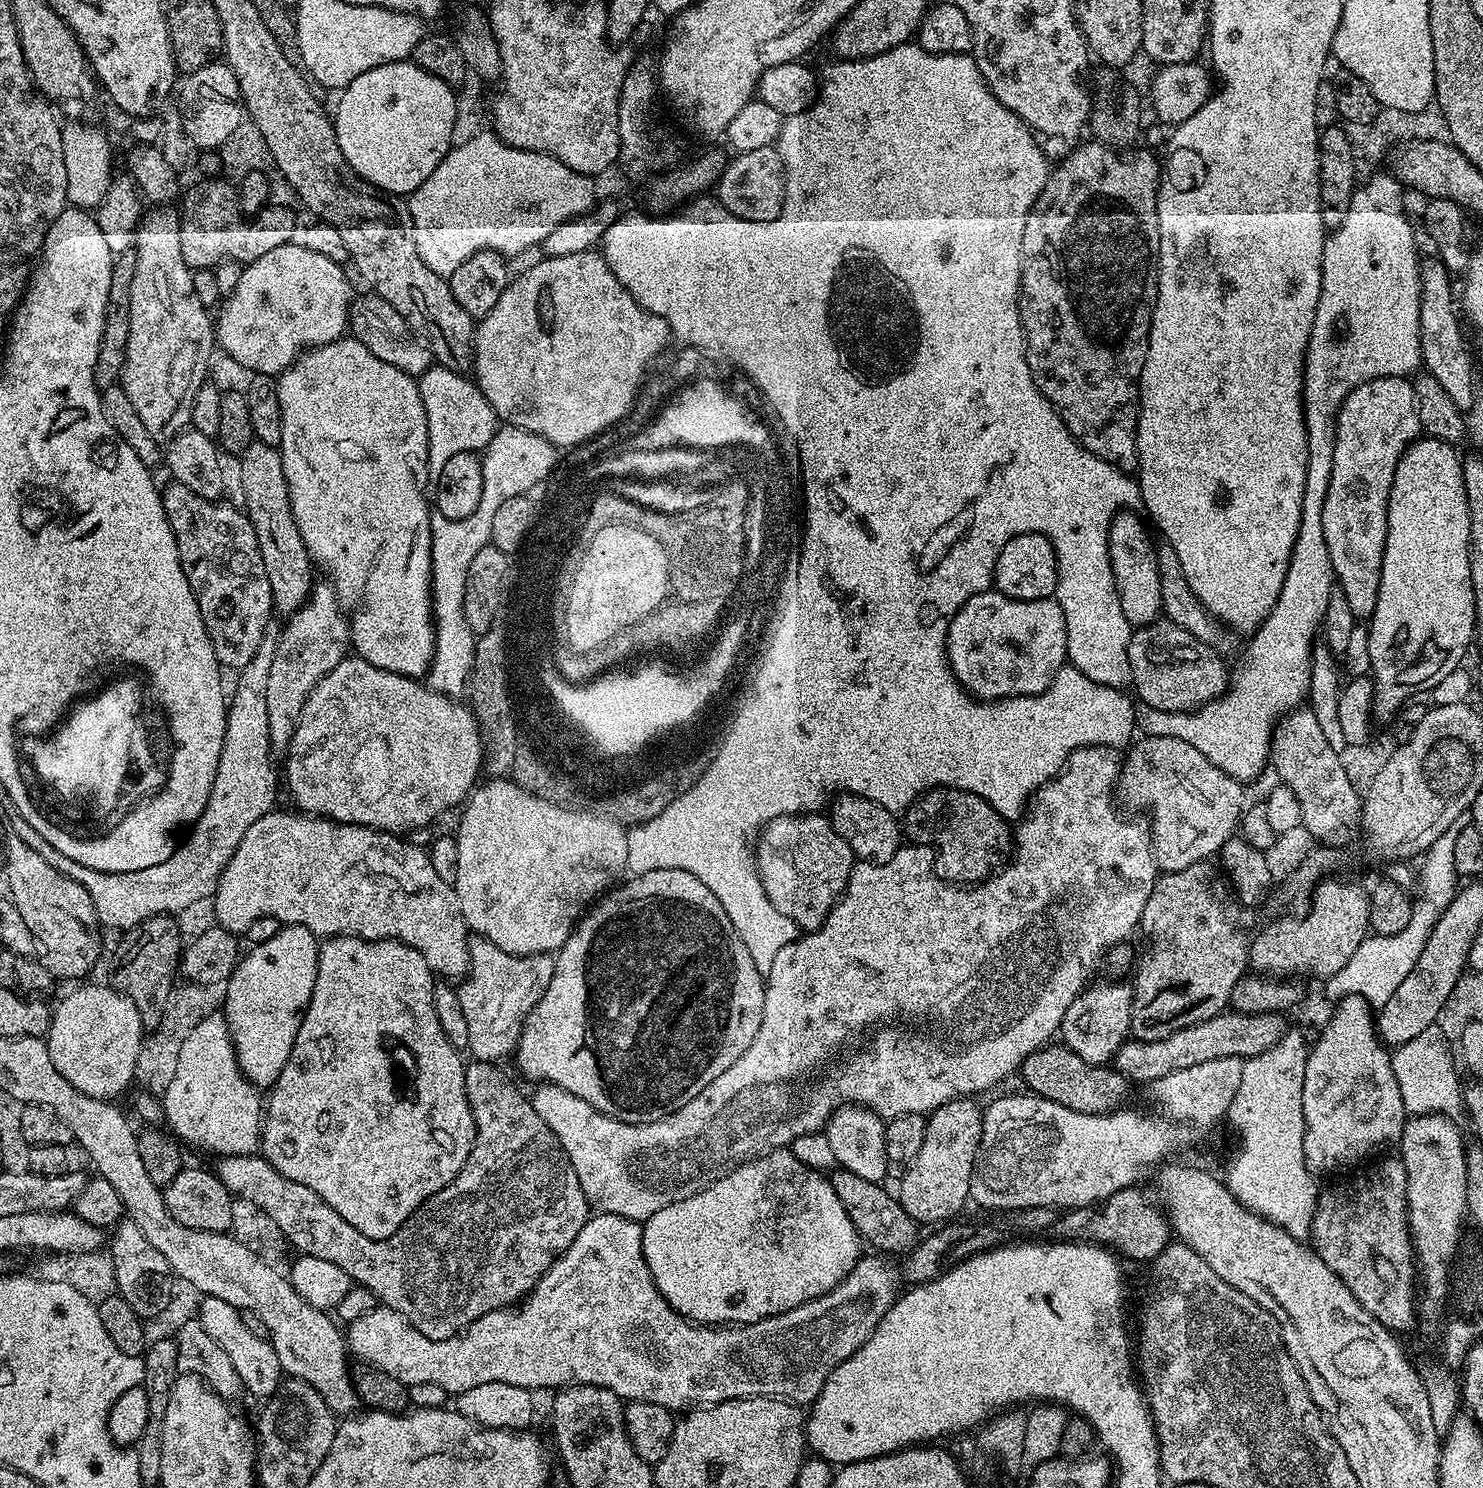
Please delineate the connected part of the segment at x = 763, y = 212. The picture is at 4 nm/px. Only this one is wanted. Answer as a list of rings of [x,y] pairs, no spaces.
[[[762,146],[762,150],[746,150],[733,155],[727,161],[714,192],[722,207],[730,210],[730,214],[750,222],[770,222],[778,218],[784,205],[785,175],[779,147]]]

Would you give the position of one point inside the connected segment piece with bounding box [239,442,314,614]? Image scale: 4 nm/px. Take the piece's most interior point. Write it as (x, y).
(289, 567)

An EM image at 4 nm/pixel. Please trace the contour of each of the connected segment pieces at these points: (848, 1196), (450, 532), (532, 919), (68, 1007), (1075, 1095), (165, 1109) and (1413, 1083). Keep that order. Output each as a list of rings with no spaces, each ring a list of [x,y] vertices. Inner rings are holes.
[[[836,1170],[830,1176],[834,1192],[842,1206],[846,1206],[846,1214],[850,1214],[850,1222],[854,1222],[856,1233],[865,1241],[873,1244],[875,1251],[880,1254],[897,1254],[896,1252],[911,1253],[921,1239],[922,1232],[915,1220],[906,1214],[895,1195],[892,1196],[884,1189],[883,1183],[866,1182],[866,1178],[858,1178],[858,1174],[850,1174]]]
[[[511,426],[497,427],[494,438],[482,453],[482,502],[478,502],[478,510],[470,518],[461,520],[448,520],[439,514],[432,516],[432,614],[436,626],[436,653],[432,659],[432,666],[426,673],[428,687],[444,696],[453,698],[463,697],[472,679],[472,663],[475,658],[477,638],[470,630],[470,622],[466,622],[466,578],[470,574],[470,562],[478,555],[478,550],[486,546],[492,538],[490,525],[494,523],[496,507],[505,497],[512,493],[520,492],[520,489],[528,488],[540,476],[548,471],[552,462],[552,452],[555,444],[550,443],[533,432],[527,432],[521,428]]]
[[[510,779],[489,781],[469,795],[459,813],[460,829],[454,832],[458,846],[458,878],[454,887],[458,902],[462,902],[462,914],[479,939],[494,942],[506,954],[555,954],[570,938],[589,905],[599,901],[625,875],[625,828],[593,811],[573,810],[543,800]]]
[[[104,984],[76,988],[57,1008],[51,1009],[52,1022],[48,1025],[46,1043],[50,1062],[54,1062],[58,1074],[74,1090],[82,1090],[90,1098],[111,1101],[116,1098],[112,1096],[122,1095],[136,1080],[138,1050],[146,1029],[134,1002]]]
[[[1052,1042],[1024,1059],[1018,1069],[1024,1075],[1024,1084],[1029,1093],[1046,1098],[1055,1104],[1066,1106],[1078,1114],[1100,1116],[1104,1112],[1114,1112],[1125,1103],[1130,1081],[1117,1072],[1115,1067],[1091,1064],[1063,1043]]]
[[[214,1011],[206,1018],[202,1018],[193,1023],[191,1030],[186,1034],[186,1042],[182,1042],[182,1050],[178,1050],[178,1067],[174,1069],[174,1078],[170,1081],[170,1086],[162,1094],[162,1116],[165,1121],[168,1119],[169,1125],[167,1124],[167,1127],[171,1129],[185,1145],[193,1144],[194,1147],[201,1148],[204,1152],[213,1152],[213,1157],[216,1158],[222,1156],[250,1156],[260,1148],[260,1137],[262,1135],[262,1096],[260,1100],[259,1095],[261,1096],[261,1093],[258,1091],[256,1085],[245,1078],[242,1074],[242,1070],[238,1066],[238,1058],[232,1045],[228,1024],[219,1011]]]
[[[1438,1024],[1426,1026],[1422,1034],[1410,1038],[1410,1042],[1395,1045],[1391,1053],[1394,1078],[1398,1078],[1398,1090],[1402,1090],[1405,1113],[1413,1116],[1437,1112],[1459,1121],[1462,1116],[1462,1088],[1448,1080],[1448,1048],[1450,1042],[1443,1036]]]

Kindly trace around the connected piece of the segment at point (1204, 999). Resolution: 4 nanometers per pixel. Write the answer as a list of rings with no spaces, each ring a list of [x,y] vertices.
[[[1199,860],[1190,866],[1186,866],[1186,870],[1174,870],[1173,872],[1165,872],[1157,875],[1154,882],[1154,890],[1150,890],[1150,898],[1146,898],[1146,910],[1142,910],[1142,918],[1140,919],[1138,928],[1148,939],[1148,949],[1144,952],[1144,957],[1135,965],[1136,980],[1134,979],[1134,987],[1132,990],[1132,1030],[1131,1035],[1138,1040],[1157,1040],[1158,1038],[1166,1038],[1170,1034],[1174,1034],[1174,1030],[1182,1030],[1186,1026],[1194,1026],[1198,1022],[1202,1022],[1206,1018],[1214,1018],[1218,1013],[1225,1011],[1229,1007],[1228,999],[1234,990],[1234,986],[1238,986],[1238,982],[1249,971],[1248,950],[1250,947],[1250,936],[1244,933],[1244,924],[1240,921],[1241,905],[1238,903],[1233,889],[1230,887],[1227,879],[1222,875],[1221,869],[1215,863],[1208,860]]]

